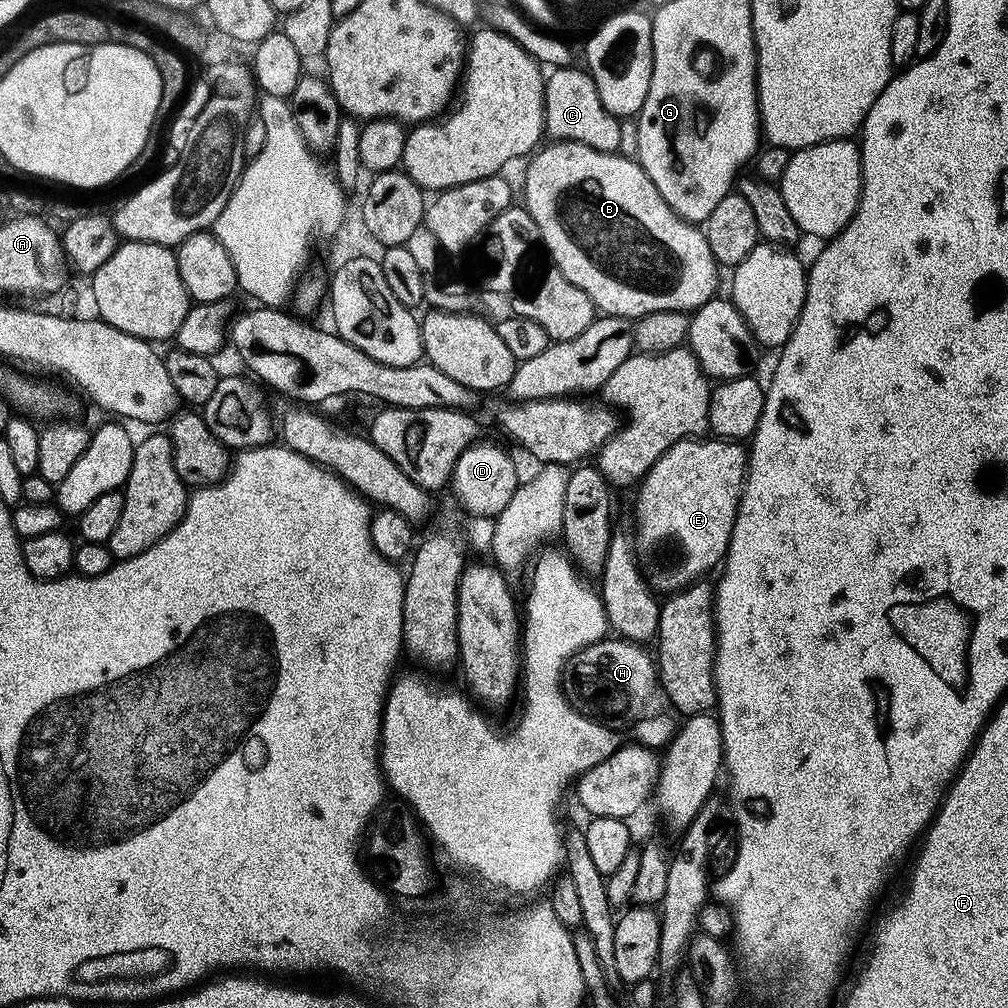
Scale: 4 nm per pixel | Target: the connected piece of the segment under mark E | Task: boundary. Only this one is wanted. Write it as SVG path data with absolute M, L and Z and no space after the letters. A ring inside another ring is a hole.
M689 438L680 440L670 446L654 462L652 469L639 481L640 493L636 496L636 524L634 523L634 555L640 565L640 570L648 581L649 588L657 594L675 594L697 583L712 567L719 565L728 555L728 543L734 530L734 518L740 505L740 495L744 492L744 476L748 472L748 448L743 443L719 438Z

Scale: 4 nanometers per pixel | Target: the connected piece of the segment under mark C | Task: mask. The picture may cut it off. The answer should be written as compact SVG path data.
M583 67L554 68L544 81L544 130L553 141L573 140L599 152L616 152L620 144L620 124L598 98L592 77Z

